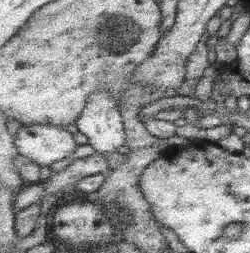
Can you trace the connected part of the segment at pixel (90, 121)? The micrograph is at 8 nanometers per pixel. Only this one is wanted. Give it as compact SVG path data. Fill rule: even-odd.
M98 90L90 96L88 106L76 126L88 138L88 143L101 155L116 152L125 146L125 120L118 103L108 90Z

